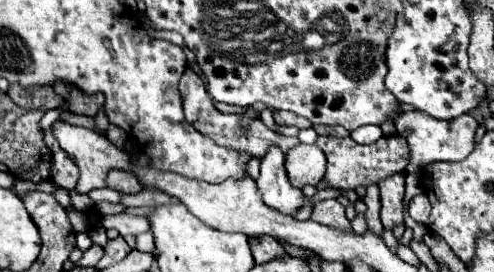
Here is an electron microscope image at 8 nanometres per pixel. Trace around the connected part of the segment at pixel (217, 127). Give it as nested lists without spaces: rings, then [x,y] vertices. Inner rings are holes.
[[[190,67],[184,69],[182,77],[180,77],[180,83],[178,83],[178,89],[180,89],[180,95],[182,95],[182,103],[184,103],[184,115],[186,115],[186,121],[190,125],[194,125],[196,131],[200,131],[202,135],[210,137],[214,143],[222,145],[222,147],[228,147],[232,151],[238,151],[238,153],[246,153],[250,157],[256,157],[256,159],[262,159],[262,153],[266,153],[266,145],[270,145],[270,141],[278,141],[278,145],[282,145],[282,151],[286,153],[288,149],[292,149],[294,145],[298,145],[298,137],[286,137],[286,135],[280,135],[272,129],[268,129],[260,119],[252,119],[250,125],[244,129],[242,127],[242,117],[240,115],[234,115],[234,113],[220,113],[212,101],[212,97],[208,95],[206,91],[206,85],[202,81],[202,77],[198,73],[194,73]]]

